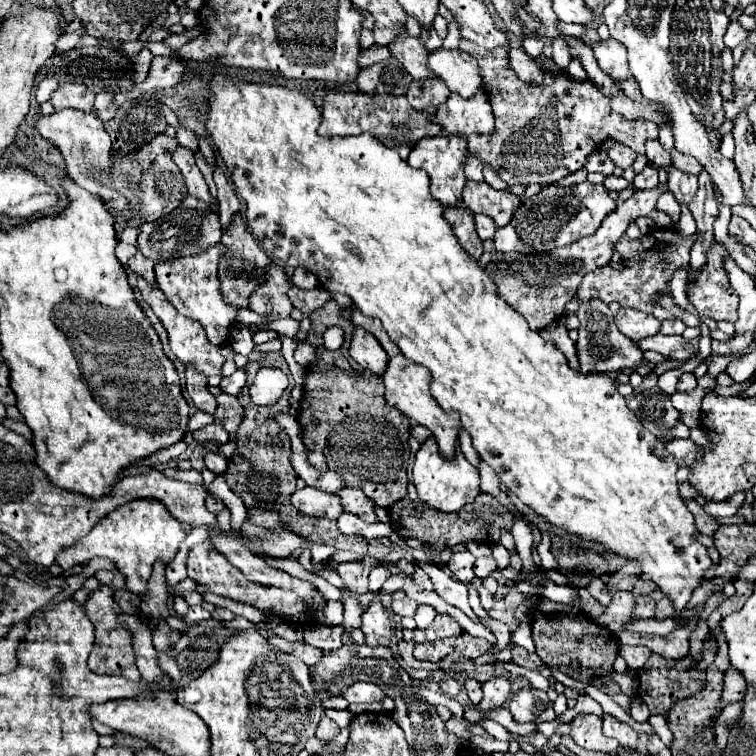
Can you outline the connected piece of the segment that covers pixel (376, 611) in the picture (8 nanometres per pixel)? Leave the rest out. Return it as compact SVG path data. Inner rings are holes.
M375 594L373 602L365 608L363 612L363 634L365 634L365 644L367 646L389 646L391 638L393 638L393 630L391 630L391 620L387 610L381 606L379 594Z

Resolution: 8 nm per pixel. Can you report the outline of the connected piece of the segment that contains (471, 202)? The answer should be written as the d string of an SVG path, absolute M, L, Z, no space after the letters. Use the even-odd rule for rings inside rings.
M467 182L463 188L463 204L475 214L487 214L489 218L493 218L495 226L501 228L503 224L511 222L521 202L519 196L513 196L509 192L497 192L485 182Z

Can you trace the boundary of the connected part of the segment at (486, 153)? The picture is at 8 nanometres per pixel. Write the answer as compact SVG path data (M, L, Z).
M461 38L461 50L469 54L475 52L479 62L481 76L485 80L483 90L489 96L495 116L495 130L489 136L469 138L467 150L483 164L489 164L509 186L553 184L583 168L587 156L607 138L627 144L637 154L645 154L645 142L659 136L653 122L631 122L613 112L609 98L603 96L591 82L573 82L565 72L545 72L543 86L521 84L517 74L509 68L509 54L505 48L493 48L489 52L475 48L475 44Z

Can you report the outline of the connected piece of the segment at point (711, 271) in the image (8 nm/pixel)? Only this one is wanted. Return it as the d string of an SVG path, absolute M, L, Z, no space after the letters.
M713 242L707 256L707 266L695 280L689 296L689 302L699 310L699 314L705 314L715 322L737 320L737 292L729 286L727 274L723 270L725 256L727 250Z

